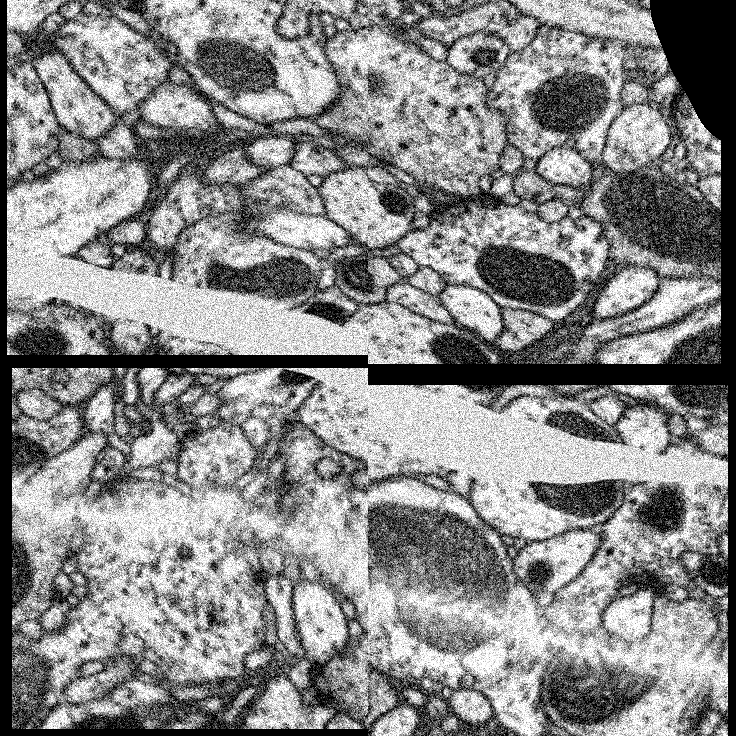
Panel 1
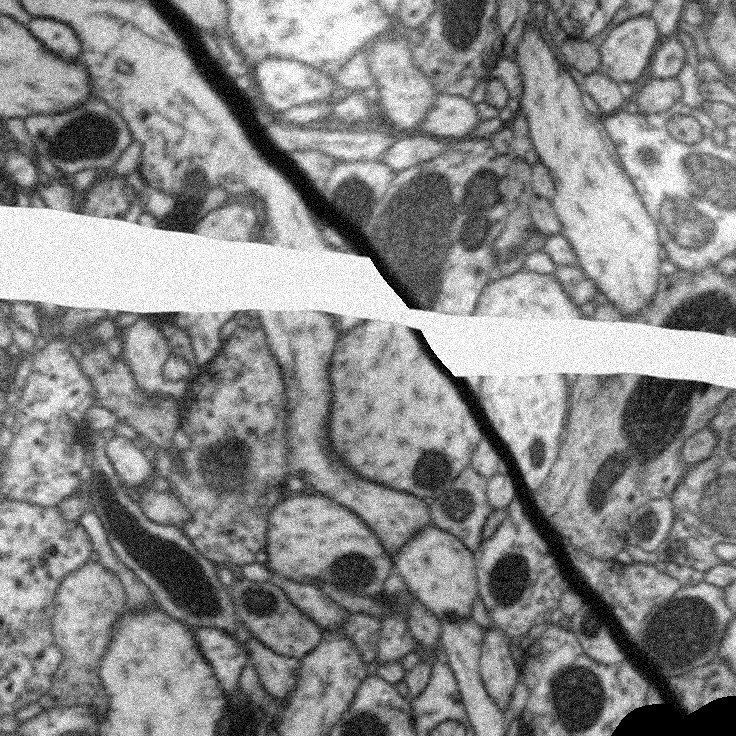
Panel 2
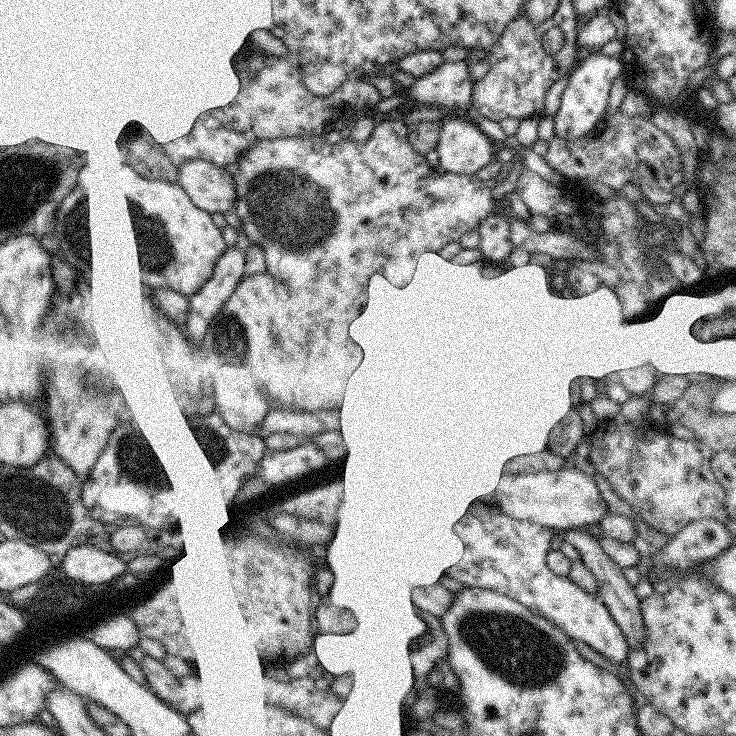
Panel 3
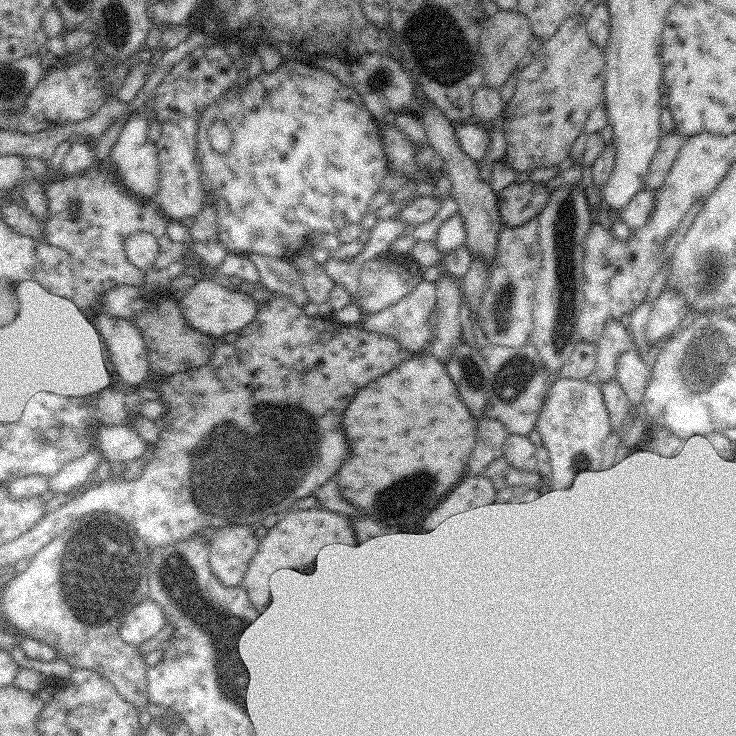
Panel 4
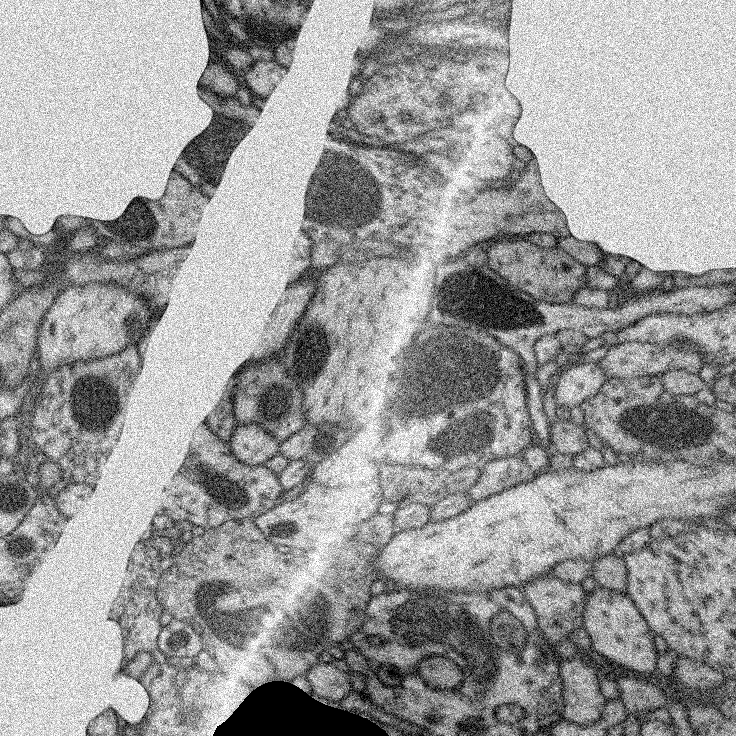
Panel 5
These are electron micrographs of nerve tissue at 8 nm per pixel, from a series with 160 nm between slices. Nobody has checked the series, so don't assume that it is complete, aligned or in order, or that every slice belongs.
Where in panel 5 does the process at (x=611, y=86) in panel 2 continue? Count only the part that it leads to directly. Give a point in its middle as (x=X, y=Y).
(x=557, y=605)

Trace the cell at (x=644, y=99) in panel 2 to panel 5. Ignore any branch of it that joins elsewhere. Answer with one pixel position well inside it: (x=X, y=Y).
(x=582, y=704)

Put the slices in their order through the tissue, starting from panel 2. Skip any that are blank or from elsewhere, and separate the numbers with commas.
2, 5, 1, 4, 3

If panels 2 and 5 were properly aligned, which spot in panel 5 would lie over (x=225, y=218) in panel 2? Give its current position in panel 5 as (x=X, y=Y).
(x=503, y=167)

